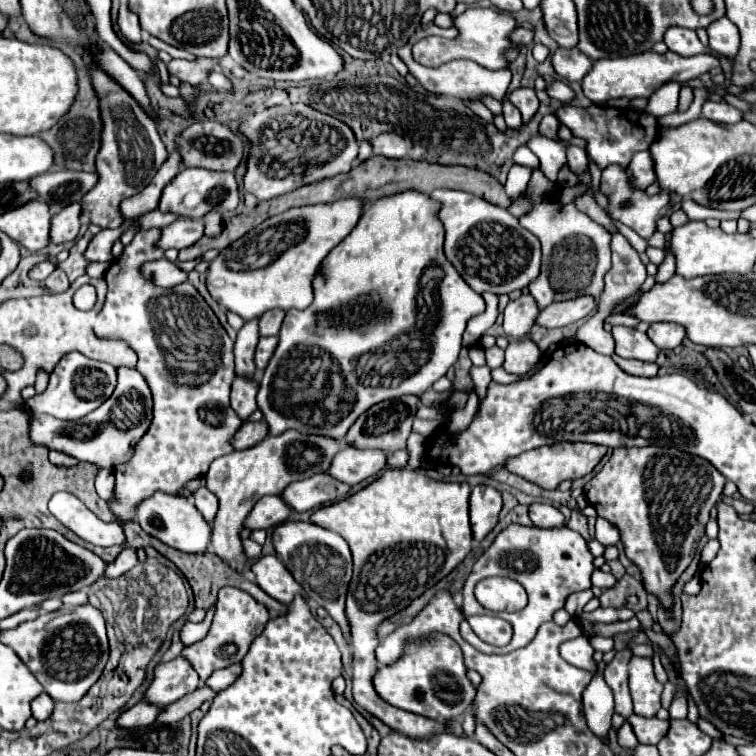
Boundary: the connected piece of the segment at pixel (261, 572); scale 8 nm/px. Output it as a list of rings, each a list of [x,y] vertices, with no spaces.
[[[262,556],[252,564],[258,586],[282,604],[292,604],[298,594],[304,594],[304,588],[292,578],[292,574],[282,566],[276,556]]]

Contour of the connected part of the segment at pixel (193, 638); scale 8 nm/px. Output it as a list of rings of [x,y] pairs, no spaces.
[[[212,606],[212,608],[206,612],[206,616],[200,624],[194,624],[194,622],[186,622],[186,624],[184,624],[184,628],[182,628],[182,632],[180,632],[180,638],[182,638],[182,642],[184,642],[186,646],[198,642],[200,638],[204,638],[206,634],[208,634],[215,611],[216,607]]]

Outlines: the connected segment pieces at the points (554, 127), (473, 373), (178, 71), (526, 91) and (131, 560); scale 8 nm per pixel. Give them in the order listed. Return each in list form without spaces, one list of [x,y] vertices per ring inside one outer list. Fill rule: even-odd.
[[[548,114],[540,122],[540,134],[544,134],[546,138],[552,138],[552,140],[558,140],[558,126],[560,126],[560,122],[556,120],[556,116]]]
[[[472,366],[470,368],[470,378],[474,382],[474,388],[476,388],[476,394],[478,394],[478,400],[482,400],[486,396],[486,388],[490,384],[490,368],[488,366]]]
[[[196,58],[196,60],[172,60],[168,64],[168,72],[178,76],[188,84],[202,84],[212,70],[218,70],[220,62],[212,58]]]
[[[518,88],[510,94],[510,102],[520,110],[522,122],[530,122],[538,110],[538,98],[530,88]]]
[[[126,548],[120,552],[120,556],[108,566],[108,574],[104,574],[106,578],[114,578],[114,576],[120,576],[124,572],[128,572],[132,566],[138,564],[138,556],[136,556],[136,550],[132,548]]]

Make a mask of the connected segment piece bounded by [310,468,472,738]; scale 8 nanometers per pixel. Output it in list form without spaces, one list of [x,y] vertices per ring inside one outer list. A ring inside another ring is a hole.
[[[388,468],[364,490],[342,502],[322,506],[310,516],[314,524],[338,532],[348,542],[354,558],[354,574],[346,596],[346,616],[354,652],[354,702],[392,730],[408,734],[410,738],[428,738],[436,732],[444,732],[444,726],[430,718],[394,708],[378,696],[372,684],[372,676],[378,670],[374,656],[378,646],[376,628],[446,578],[472,550],[468,518],[470,490],[466,482],[438,482],[410,468]]]

